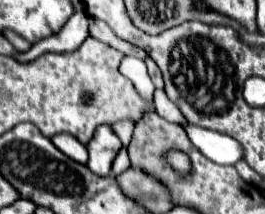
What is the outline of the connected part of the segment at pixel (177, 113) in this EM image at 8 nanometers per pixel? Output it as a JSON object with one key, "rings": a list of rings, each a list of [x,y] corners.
{"rings":[[[158,89],[158,91],[154,93],[154,109],[160,113],[162,119],[166,119],[166,121],[170,121],[170,123],[188,125],[188,121],[184,119],[182,111],[176,107],[176,103],[172,103],[172,101],[168,99],[168,95],[166,95],[162,89]]]}

